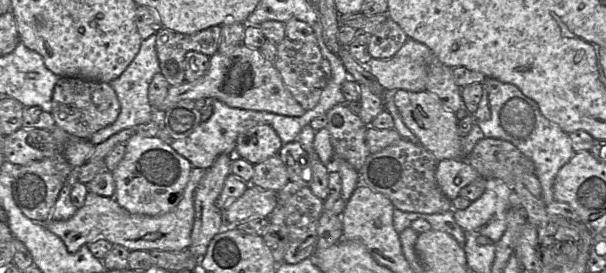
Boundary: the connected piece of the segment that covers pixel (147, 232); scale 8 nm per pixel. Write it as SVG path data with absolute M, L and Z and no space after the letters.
M192 168L189 181L181 201L168 213L159 216L131 214L112 197L104 197L88 191L84 205L68 220L48 219L44 226L64 242L70 253L98 239L105 239L113 245L121 245L129 251L161 250L180 252L191 244L191 232L195 217L194 196L196 188L207 169Z

